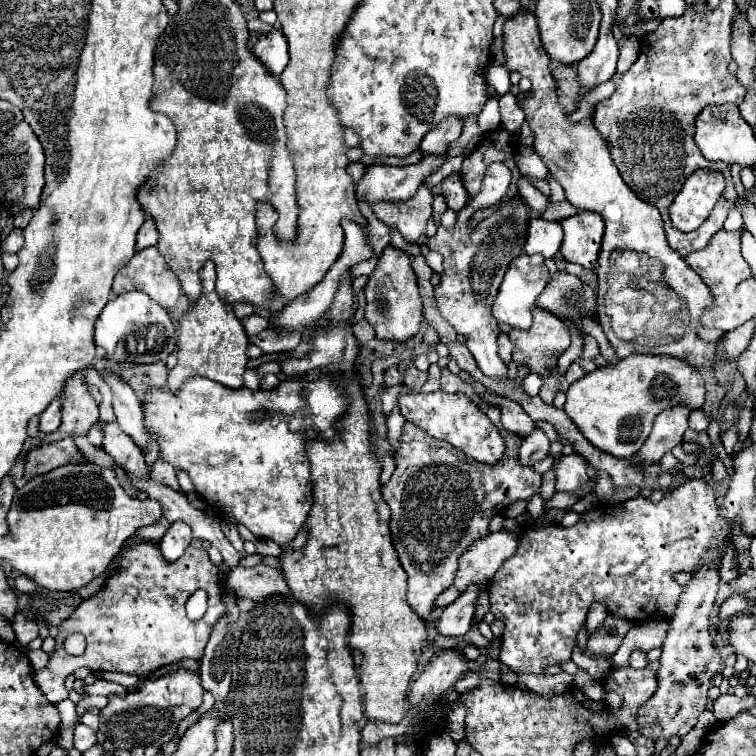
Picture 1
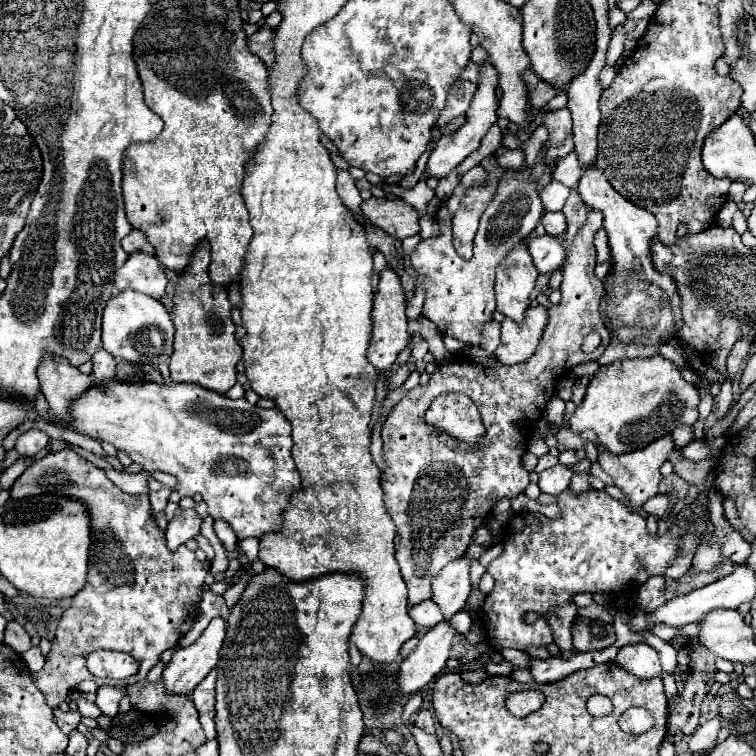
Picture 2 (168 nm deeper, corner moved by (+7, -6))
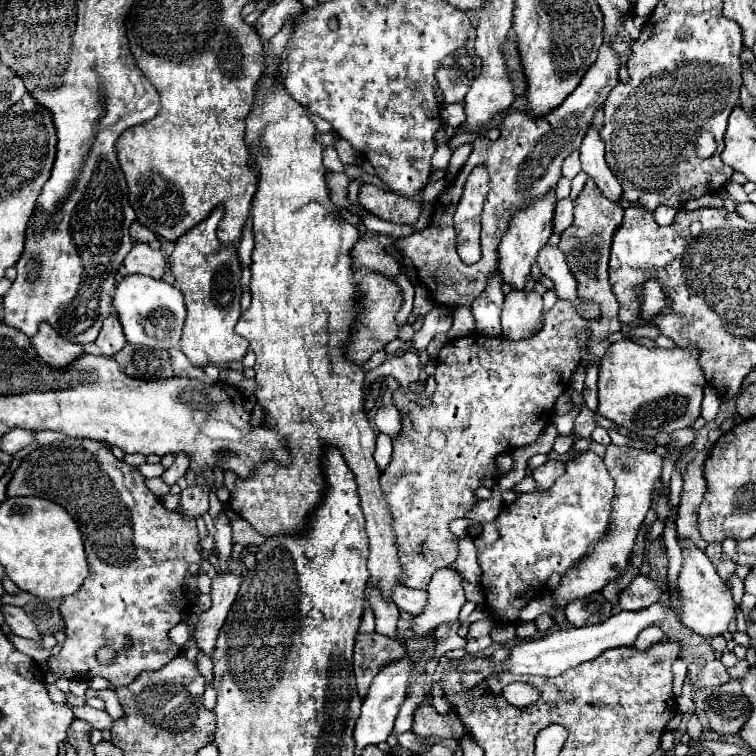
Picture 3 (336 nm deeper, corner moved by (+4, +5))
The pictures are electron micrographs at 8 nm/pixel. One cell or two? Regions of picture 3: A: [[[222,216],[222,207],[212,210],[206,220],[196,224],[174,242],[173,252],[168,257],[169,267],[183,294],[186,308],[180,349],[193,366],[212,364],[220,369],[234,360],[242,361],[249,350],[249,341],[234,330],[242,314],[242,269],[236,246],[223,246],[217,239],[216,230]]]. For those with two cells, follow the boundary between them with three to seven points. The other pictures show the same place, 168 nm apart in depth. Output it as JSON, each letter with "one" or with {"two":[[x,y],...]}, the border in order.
{"A":"one"}

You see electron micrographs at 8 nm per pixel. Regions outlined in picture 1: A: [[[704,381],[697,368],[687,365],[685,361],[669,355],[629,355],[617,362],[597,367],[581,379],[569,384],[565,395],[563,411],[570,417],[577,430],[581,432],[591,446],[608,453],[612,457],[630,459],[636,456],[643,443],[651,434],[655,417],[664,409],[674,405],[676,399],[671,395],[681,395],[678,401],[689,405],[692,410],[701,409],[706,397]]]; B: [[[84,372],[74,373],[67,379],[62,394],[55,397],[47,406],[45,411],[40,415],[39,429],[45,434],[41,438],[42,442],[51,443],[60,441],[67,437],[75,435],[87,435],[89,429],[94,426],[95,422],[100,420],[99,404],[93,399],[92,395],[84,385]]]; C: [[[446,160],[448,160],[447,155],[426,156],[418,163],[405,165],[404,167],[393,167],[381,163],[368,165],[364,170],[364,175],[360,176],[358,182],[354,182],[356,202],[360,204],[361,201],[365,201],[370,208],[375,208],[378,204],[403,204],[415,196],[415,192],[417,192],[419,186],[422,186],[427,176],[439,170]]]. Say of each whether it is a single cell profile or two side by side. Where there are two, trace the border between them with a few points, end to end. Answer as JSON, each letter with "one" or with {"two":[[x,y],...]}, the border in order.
{"A":"one","B":{"two":[[61,395],[61,420],[54,430],[45,434]]},"C":"one"}

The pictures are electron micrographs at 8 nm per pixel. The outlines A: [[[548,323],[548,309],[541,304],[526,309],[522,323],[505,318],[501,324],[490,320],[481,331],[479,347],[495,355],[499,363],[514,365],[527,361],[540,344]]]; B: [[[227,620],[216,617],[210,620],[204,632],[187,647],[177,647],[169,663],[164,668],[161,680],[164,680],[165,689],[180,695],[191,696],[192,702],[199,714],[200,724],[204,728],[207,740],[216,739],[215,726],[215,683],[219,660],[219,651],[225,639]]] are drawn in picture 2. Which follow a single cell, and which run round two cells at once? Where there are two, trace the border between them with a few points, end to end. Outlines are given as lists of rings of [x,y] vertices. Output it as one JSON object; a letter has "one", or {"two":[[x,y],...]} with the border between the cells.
{"A":{"two":[[501,324],[500,341],[493,353]]},"B":{"two":[[215,668],[193,689],[191,695]]}}

